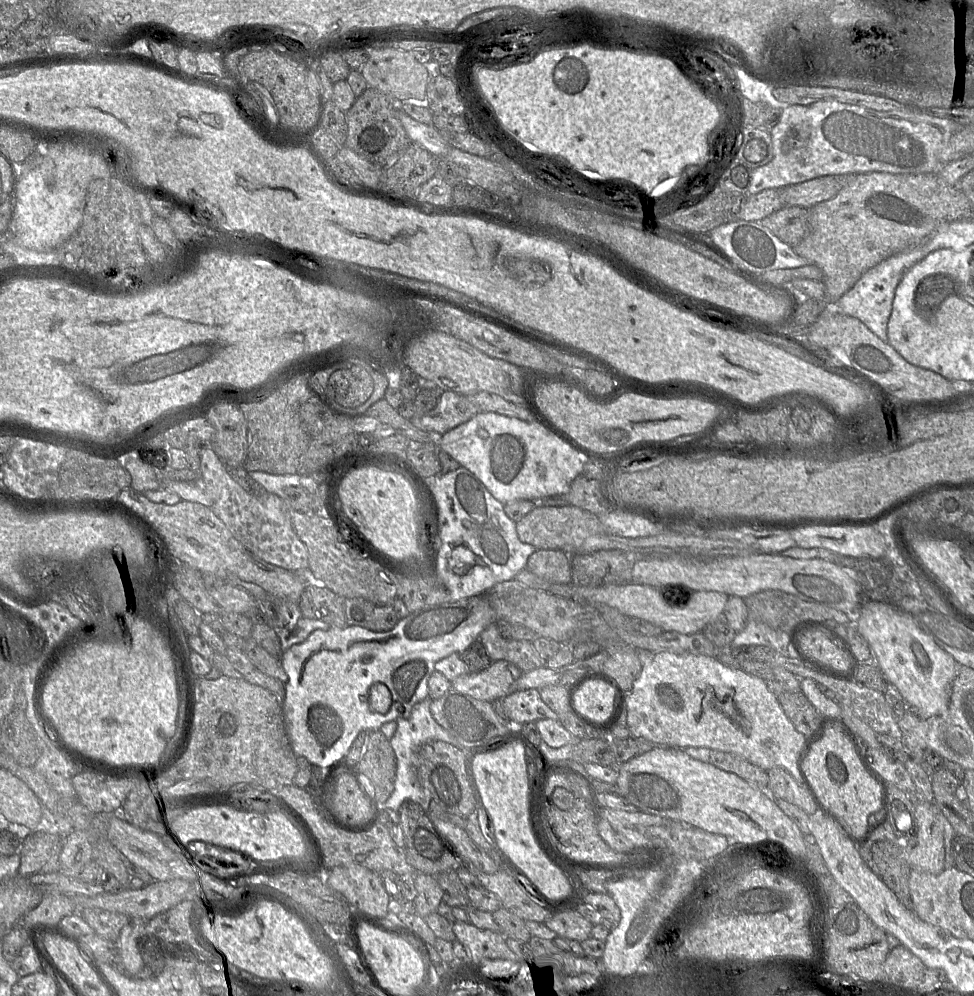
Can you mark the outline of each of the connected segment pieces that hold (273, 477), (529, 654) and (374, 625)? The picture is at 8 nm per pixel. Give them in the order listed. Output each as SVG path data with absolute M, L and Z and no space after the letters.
M262 471L248 472L250 477L265 488L269 493L278 495L284 498L284 489L290 486L297 487L301 486L306 488L313 495L315 494L318 486L312 475L301 475L301 474L271 474Z
M492 623L479 635L491 663L498 660L509 661L518 666L522 672L542 667L542 660L531 641L504 638L499 623Z
M345 598L344 611L348 626L361 626L375 632L389 631L398 622L392 604L377 605L364 598Z

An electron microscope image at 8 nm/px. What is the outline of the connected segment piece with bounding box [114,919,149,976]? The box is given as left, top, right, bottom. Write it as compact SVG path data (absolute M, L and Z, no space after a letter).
M130 919L122 928L115 942L117 951L121 956L126 973L134 976L141 972L145 966L140 951L140 939L144 936L144 926L149 919Z

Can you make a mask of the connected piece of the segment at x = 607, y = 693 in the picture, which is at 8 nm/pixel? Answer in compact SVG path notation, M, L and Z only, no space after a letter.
M590 680L573 694L575 710L597 723L603 724L610 715L614 689L601 680Z

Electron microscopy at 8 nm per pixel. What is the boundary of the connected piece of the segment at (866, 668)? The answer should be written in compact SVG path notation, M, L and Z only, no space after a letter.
M867 603L861 606L855 628L872 651L872 662L860 662L856 682L878 692L885 691L887 682L894 685L921 719L939 716L947 708L958 663L916 625L910 614L895 606Z

